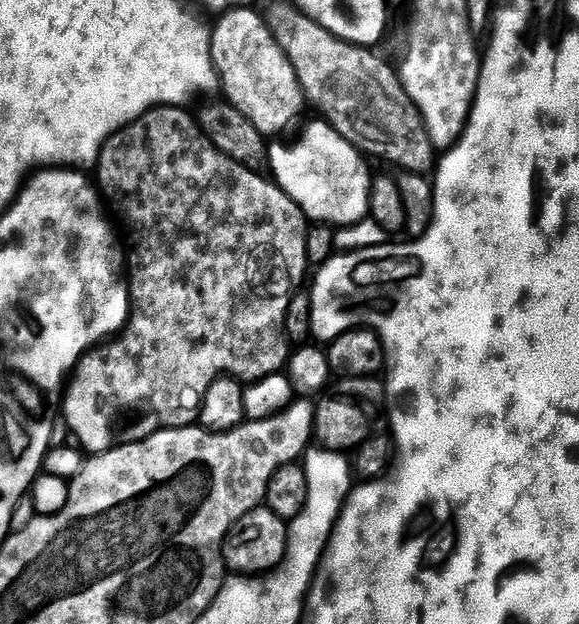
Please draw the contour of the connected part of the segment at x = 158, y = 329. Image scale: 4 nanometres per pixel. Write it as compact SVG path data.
M158 106L155 110L150 110L144 116L140 116L131 126L125 126L120 132L112 135L104 144L104 148L98 157L96 167L96 186L100 191L101 197L104 199L105 205L110 206L118 213L120 221L126 225L126 230L130 234L138 234L134 238L134 251L129 251L128 254L128 285L130 288L130 318L126 321L125 329L121 331L113 340L107 341L105 344L99 345L97 348L91 349L89 352L82 355L82 359L78 361L78 365L72 371L72 377L69 379L68 385L64 390L64 422L70 425L72 433L78 437L77 445L83 451L89 452L91 455L103 454L106 450L113 450L115 446L123 446L129 442L139 442L142 438L152 436L158 430L179 430L182 426L192 426L198 421L198 413L202 407L204 400L204 392L208 392L208 388L212 388L214 381L223 376L229 376L241 380L243 383L249 384L258 381L259 378L267 378L269 374L277 374L289 363L292 353L291 343L286 336L286 317L288 316L288 304L292 295L295 293L296 287L294 282L298 282L305 276L308 271L308 263L306 260L306 232L308 229L308 219L302 213L301 208L291 200L284 191L278 187L278 183L271 180L269 177L261 178L262 174L257 170L250 170L244 164L238 163L234 159L230 159L228 155L220 150L220 148L210 142L210 138L199 126L199 119L194 114L190 115L188 109L182 106Z

